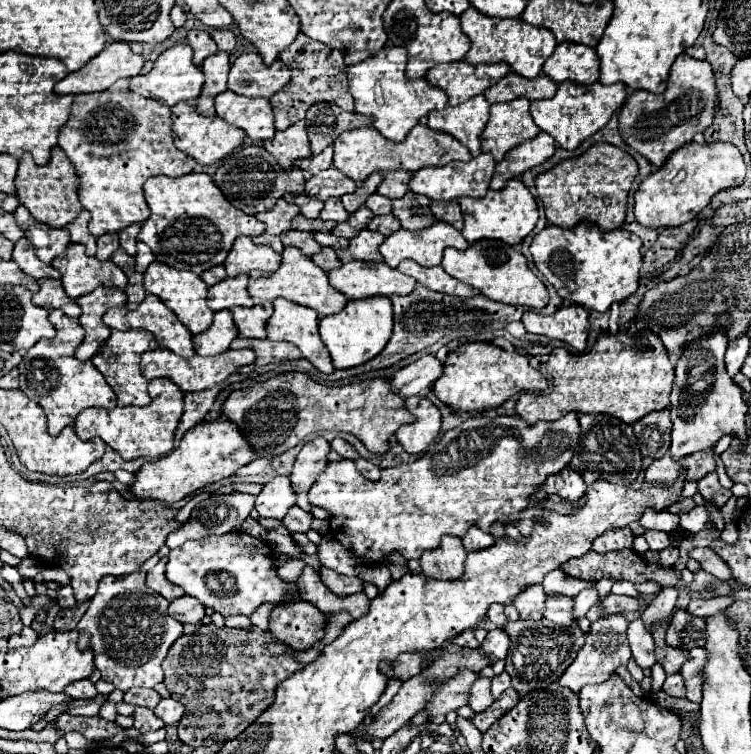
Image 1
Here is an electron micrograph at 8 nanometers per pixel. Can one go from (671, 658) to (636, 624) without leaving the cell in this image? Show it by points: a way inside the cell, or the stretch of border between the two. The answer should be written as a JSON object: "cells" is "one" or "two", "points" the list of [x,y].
{"cells":"two","points":[[651,631],[655,644],[654,652],[656,655],[656,662]]}

